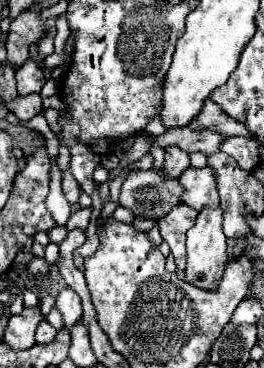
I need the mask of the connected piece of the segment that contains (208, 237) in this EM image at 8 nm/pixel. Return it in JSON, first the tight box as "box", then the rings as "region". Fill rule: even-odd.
{"box":[185,208,227,290],"region":[[[205,208],[199,212],[195,226],[187,232],[187,268],[185,280],[201,290],[215,290],[227,264],[227,238],[221,230],[221,208]]]}

